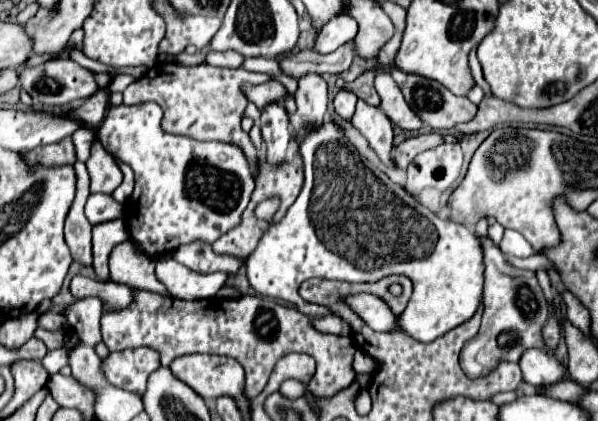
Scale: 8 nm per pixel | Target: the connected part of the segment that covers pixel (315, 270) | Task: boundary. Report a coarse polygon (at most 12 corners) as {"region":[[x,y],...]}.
{"region":[[298,138],[304,186],[246,262],[308,318],[304,280],[414,284],[432,342],[482,302],[480,238],[344,142]]}

